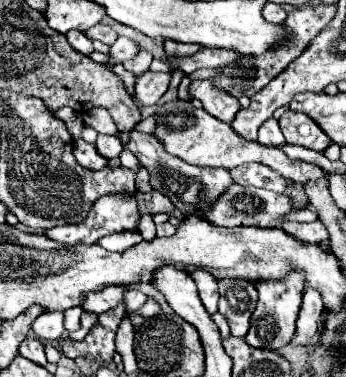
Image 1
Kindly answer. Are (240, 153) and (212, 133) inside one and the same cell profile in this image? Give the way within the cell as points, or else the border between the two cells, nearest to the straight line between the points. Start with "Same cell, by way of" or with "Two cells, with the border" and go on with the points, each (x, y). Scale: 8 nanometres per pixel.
Same cell, by way of (228, 138)

